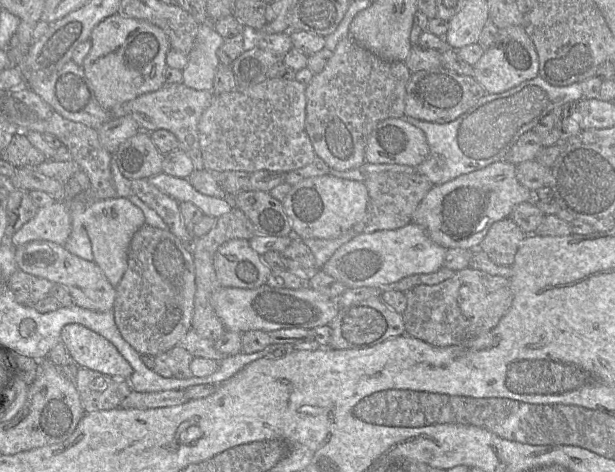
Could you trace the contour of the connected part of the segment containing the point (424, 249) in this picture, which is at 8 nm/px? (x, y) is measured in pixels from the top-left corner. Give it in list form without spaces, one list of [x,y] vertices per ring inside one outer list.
[[[410,222],[394,230],[356,234],[335,251],[321,270],[343,283],[347,289],[377,287],[384,290],[405,277],[438,271],[443,266],[447,250],[434,243],[421,226]]]

